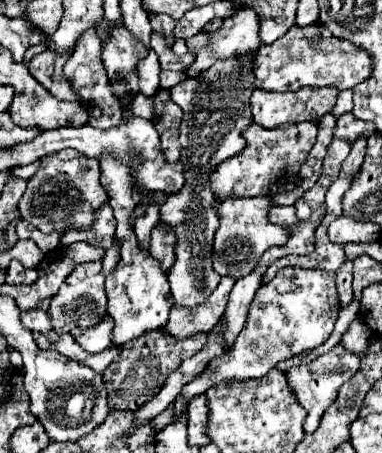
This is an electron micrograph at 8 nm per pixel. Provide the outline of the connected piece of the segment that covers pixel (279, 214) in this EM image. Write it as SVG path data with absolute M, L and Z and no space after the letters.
M275 205L271 207L269 211L269 221L271 223L277 223L277 225L295 225L297 223L297 217L295 217L295 207L281 207L281 205Z

